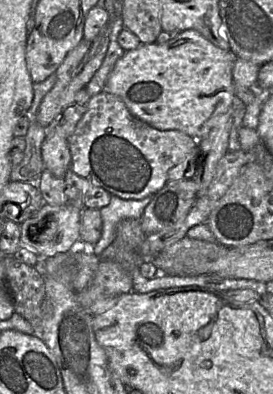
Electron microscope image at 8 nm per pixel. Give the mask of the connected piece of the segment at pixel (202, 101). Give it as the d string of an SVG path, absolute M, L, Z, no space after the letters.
M188 29L166 43L143 43L125 51L116 61L104 91L121 98L132 115L154 128L179 130L195 139L201 139L209 134L220 117L232 107L235 96L233 67L236 59L233 51L221 49L197 30Z

